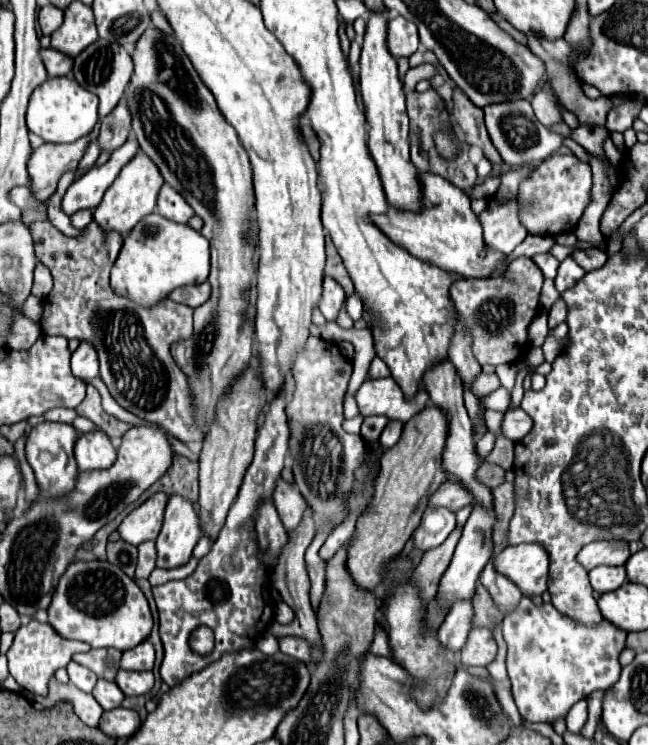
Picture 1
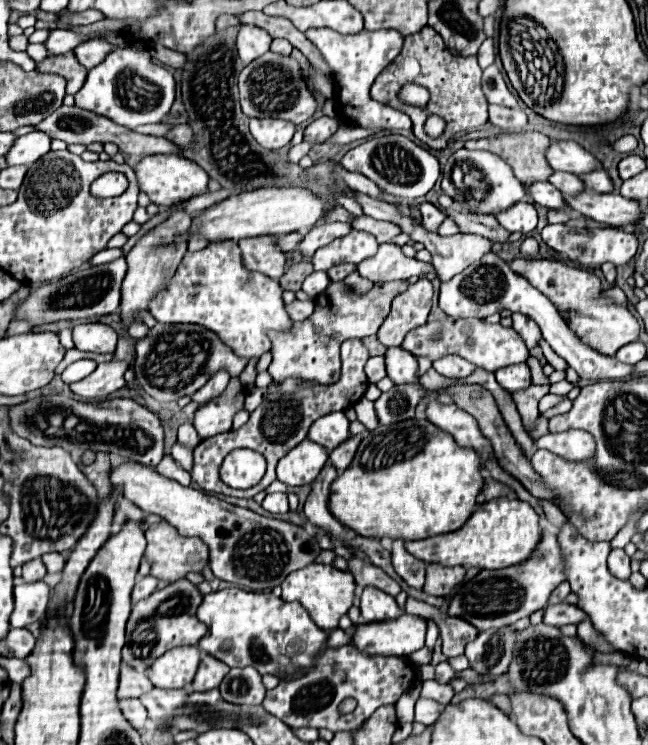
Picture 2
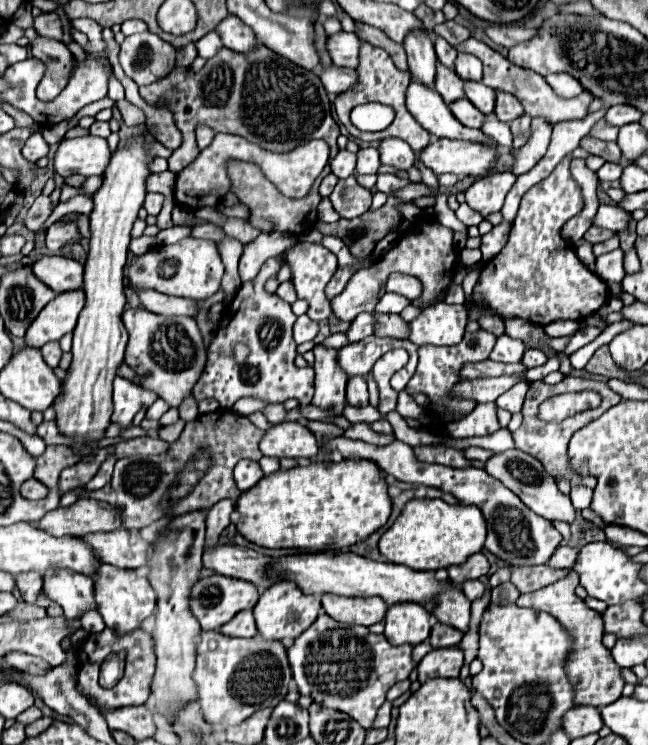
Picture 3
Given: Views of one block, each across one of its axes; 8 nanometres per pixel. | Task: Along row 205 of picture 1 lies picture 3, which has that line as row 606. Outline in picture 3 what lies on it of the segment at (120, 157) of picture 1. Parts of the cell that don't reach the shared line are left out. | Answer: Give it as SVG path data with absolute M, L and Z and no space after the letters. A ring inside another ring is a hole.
M56 572L44 578L44 594L64 608L64 618L72 624L84 612L98 610L94 600L94 580L78 572Z

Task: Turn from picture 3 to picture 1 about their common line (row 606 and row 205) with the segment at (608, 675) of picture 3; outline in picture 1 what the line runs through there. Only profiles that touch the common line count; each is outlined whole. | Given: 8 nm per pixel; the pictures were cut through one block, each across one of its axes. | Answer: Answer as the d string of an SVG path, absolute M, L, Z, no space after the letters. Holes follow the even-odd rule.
M552 154L546 158L530 178L520 184L522 194L522 224L530 234L536 236L558 236L564 232L572 232L582 218L586 206L590 204L592 190L592 172L588 164L580 164L574 154Z

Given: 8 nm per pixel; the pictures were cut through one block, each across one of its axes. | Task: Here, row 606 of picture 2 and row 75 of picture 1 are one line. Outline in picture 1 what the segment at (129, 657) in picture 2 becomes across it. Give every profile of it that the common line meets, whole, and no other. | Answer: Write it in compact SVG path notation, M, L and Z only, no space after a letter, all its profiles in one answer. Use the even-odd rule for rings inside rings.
M150 26L140 40L136 42L134 54L134 74L126 88L126 102L132 114L132 132L140 148L150 156L150 160L158 166L164 180L184 196L184 200L194 208L194 212L204 220L202 236L210 242L210 278L212 298L204 302L204 306L194 310L194 334L190 340L176 342L172 346L172 356L182 372L190 380L190 388L196 400L196 422L208 432L214 422L214 406L220 398L224 398L234 382L234 378L248 366L252 358L252 334L254 326L244 318L244 310L250 302L244 300L244 290L252 284L256 274L258 254L256 242L246 238L248 218L254 216L254 188L252 188L252 166L246 150L242 148L236 130L226 122L220 114L212 92L202 84L196 74L190 58L184 54L180 42L170 34Z

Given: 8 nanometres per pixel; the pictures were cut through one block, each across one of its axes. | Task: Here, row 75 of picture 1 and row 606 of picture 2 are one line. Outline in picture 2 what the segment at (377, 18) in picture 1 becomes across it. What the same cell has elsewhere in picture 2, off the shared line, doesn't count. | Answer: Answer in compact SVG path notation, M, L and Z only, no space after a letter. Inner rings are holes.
M366 586L362 592L360 614L364 618L364 624L372 624L372 622L394 620L402 614L402 610L398 608L396 600L390 594L386 594L374 586Z

